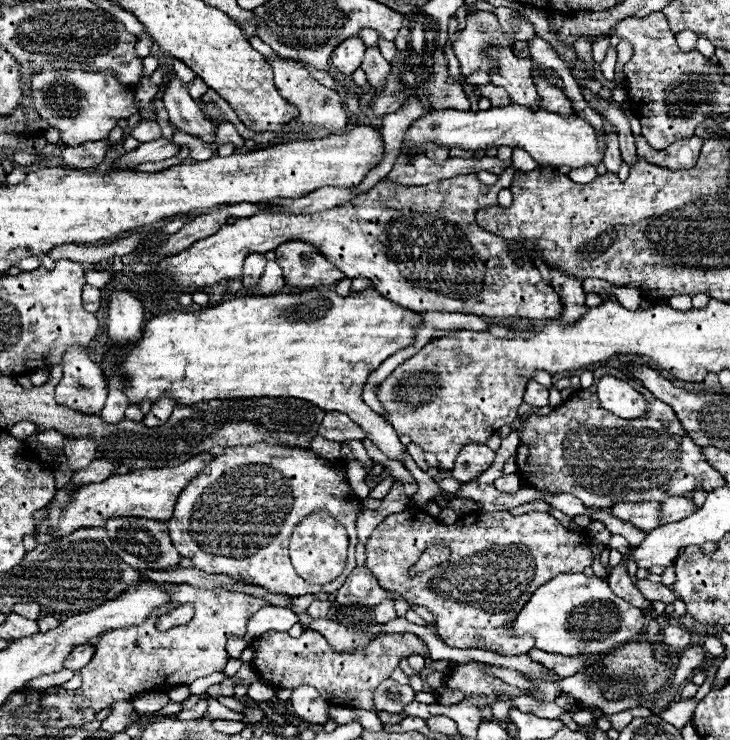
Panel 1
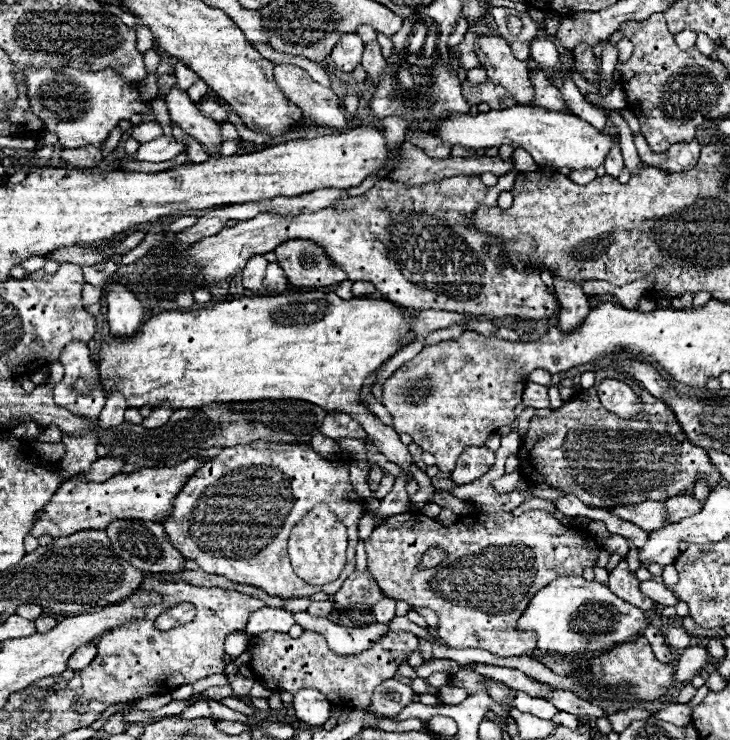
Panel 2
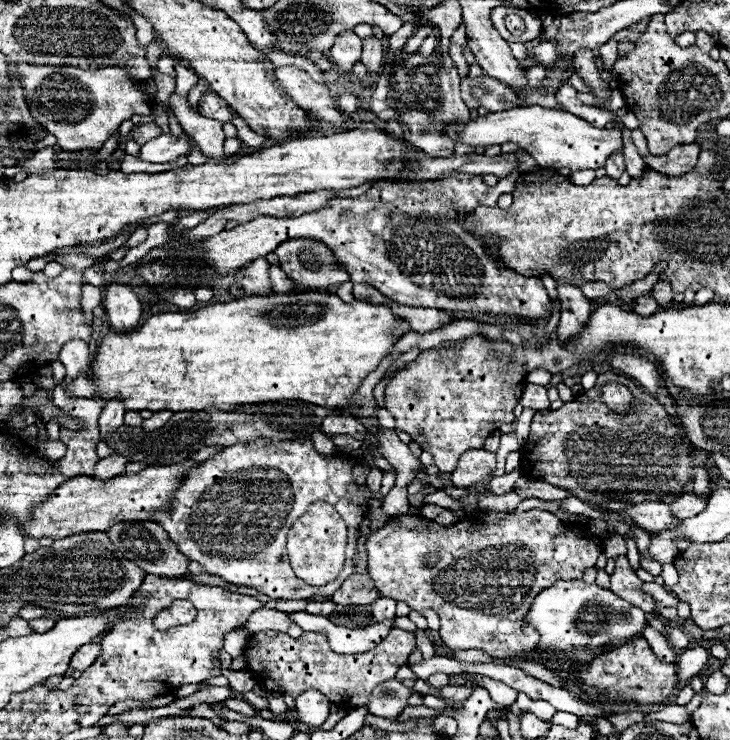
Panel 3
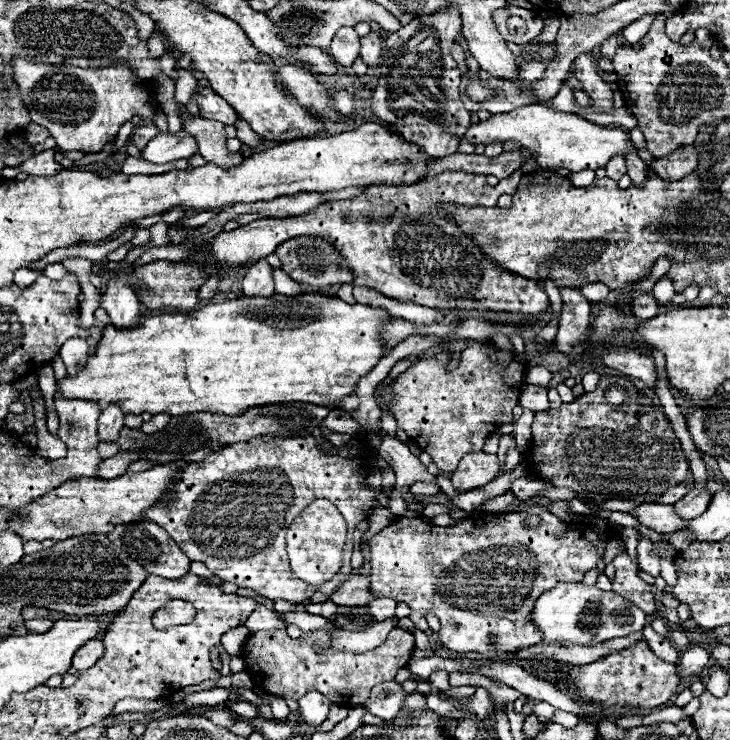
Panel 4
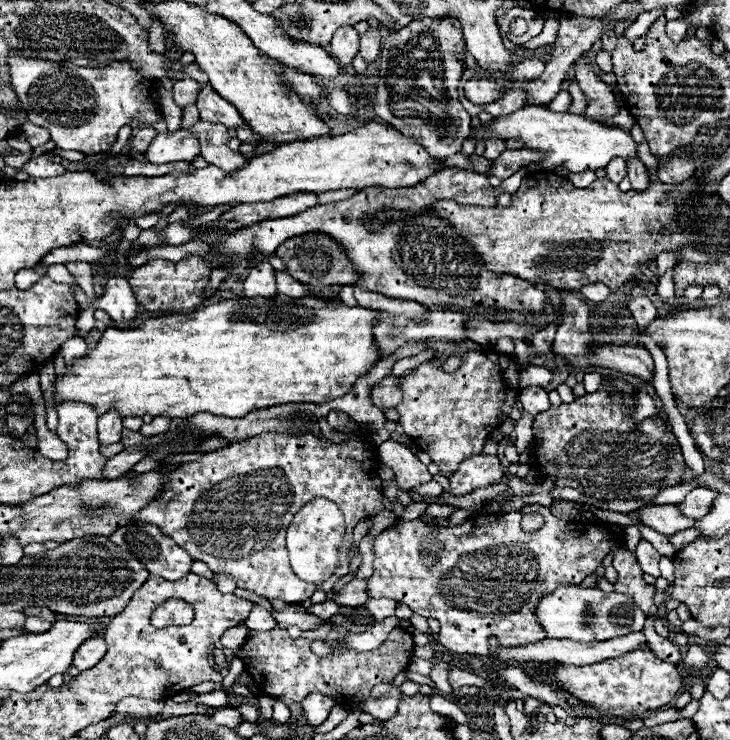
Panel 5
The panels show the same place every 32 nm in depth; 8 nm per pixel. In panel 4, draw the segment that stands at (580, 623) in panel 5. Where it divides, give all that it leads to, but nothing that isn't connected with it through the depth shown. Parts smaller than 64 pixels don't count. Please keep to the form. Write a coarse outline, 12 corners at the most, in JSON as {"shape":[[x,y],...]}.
{"shape":[[564,584],[532,610],[544,642],[600,644],[646,614],[615,592]]}

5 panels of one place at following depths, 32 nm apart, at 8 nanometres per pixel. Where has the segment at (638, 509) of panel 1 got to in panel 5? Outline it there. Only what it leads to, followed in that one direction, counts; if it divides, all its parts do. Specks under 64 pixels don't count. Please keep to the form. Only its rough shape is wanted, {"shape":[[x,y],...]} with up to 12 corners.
{"shape":[[676,504],[644,506],[642,522],[664,536],[694,526]]}

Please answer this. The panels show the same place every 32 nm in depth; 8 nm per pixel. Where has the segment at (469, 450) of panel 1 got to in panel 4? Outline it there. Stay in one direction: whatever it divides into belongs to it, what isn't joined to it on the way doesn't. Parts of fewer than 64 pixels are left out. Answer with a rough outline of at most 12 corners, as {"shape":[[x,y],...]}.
{"shape":[[472,452],[450,476],[464,494],[496,480],[496,454]]}

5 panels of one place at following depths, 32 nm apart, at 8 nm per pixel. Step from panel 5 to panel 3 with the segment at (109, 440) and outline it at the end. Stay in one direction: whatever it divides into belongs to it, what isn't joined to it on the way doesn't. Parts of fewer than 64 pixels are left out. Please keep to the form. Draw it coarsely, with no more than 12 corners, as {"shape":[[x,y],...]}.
{"shape":[[110,400],[100,414],[100,436],[106,440],[124,424],[122,400]]}

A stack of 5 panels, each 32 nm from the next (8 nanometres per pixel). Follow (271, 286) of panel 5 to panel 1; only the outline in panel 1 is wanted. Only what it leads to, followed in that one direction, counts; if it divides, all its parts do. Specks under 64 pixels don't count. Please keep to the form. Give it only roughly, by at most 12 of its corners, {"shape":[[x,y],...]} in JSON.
{"shape":[[252,254],[244,262],[244,286],[254,288],[268,260]]}

